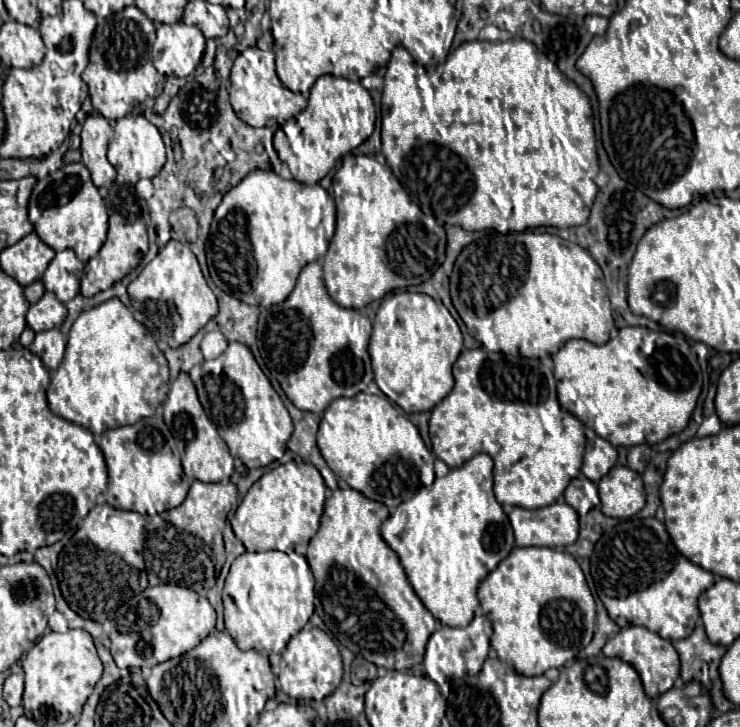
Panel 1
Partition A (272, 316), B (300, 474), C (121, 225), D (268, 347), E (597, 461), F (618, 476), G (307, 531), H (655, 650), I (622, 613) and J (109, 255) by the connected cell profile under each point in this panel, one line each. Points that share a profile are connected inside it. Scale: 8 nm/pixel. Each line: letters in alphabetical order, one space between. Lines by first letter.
A D
B G
C J
E
F
H
I

